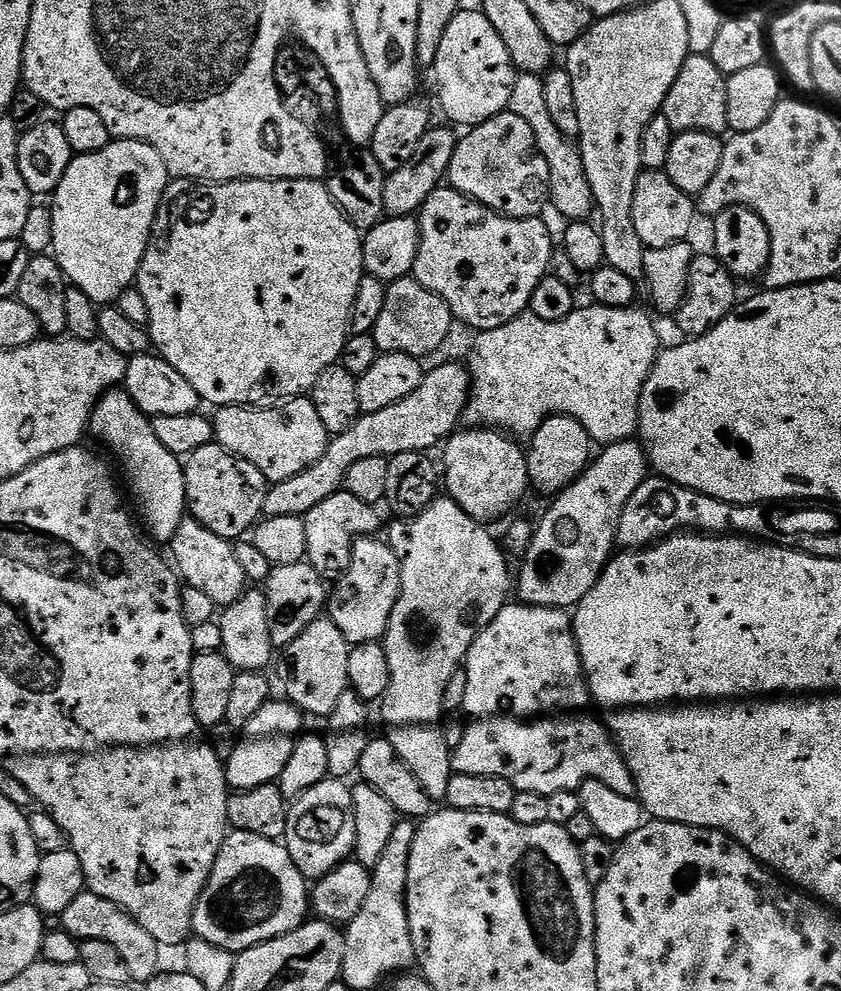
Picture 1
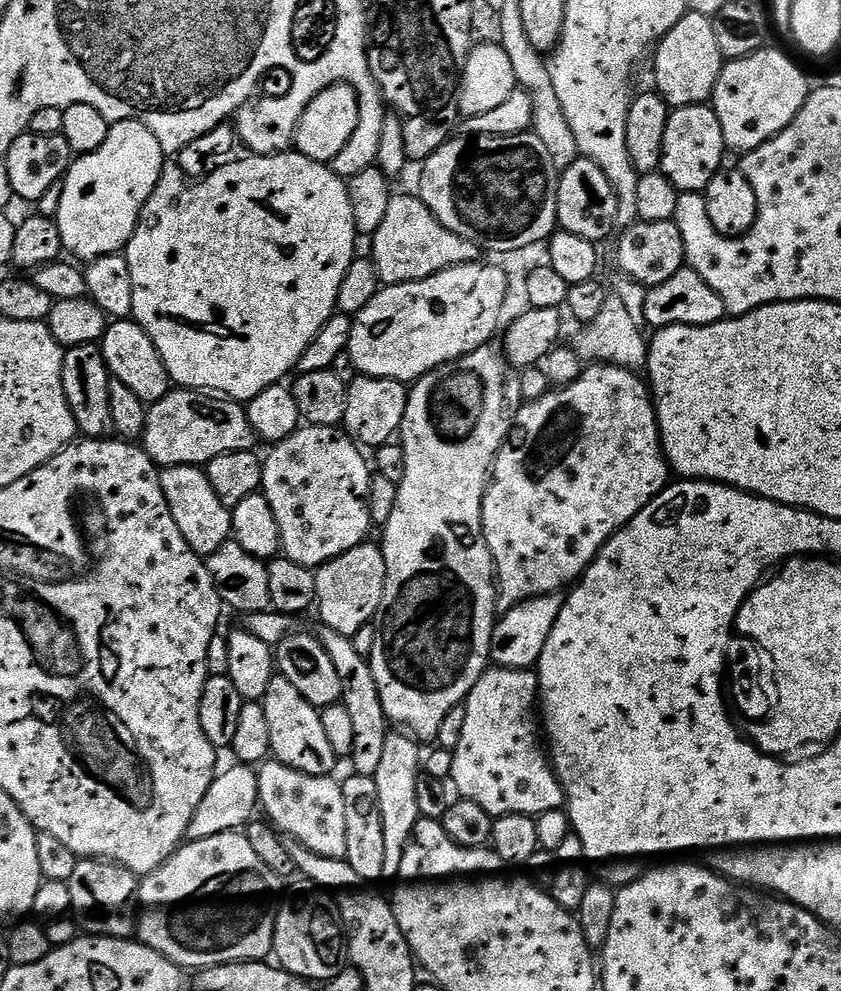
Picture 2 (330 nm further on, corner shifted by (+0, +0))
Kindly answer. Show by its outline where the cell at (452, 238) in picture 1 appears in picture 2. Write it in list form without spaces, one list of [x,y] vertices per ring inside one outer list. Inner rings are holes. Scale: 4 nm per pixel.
[[[393,194],[382,226],[378,226],[378,230],[370,238],[370,244],[370,258],[376,264],[378,278],[384,286],[430,278],[459,264],[475,264],[482,256],[482,250],[477,244],[454,234],[454,230],[446,230],[446,226],[442,226],[442,222],[434,218],[432,211],[416,194]]]

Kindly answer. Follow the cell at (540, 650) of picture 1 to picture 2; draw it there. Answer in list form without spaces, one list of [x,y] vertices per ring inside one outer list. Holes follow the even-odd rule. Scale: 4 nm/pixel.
[[[492,666],[481,674],[463,703],[466,722],[462,725],[462,738],[458,738],[458,746],[451,749],[450,784],[459,799],[478,802],[478,806],[482,806],[482,810],[489,812],[493,818],[508,812],[538,817],[550,810],[565,807],[564,787],[560,785],[556,771],[552,768],[542,739],[542,728],[538,723],[539,690],[540,677],[535,671]]]

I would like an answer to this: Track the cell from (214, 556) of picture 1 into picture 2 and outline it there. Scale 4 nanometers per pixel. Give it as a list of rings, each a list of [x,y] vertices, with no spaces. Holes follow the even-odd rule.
[[[183,464],[163,469],[160,481],[166,506],[170,506],[170,514],[174,514],[174,522],[178,522],[178,530],[182,530],[182,538],[186,538],[190,550],[202,558],[213,556],[232,535],[232,513],[222,498],[214,494],[207,471],[200,466]]]

